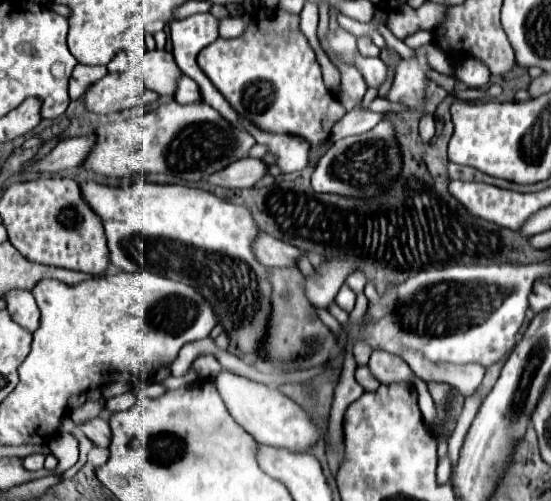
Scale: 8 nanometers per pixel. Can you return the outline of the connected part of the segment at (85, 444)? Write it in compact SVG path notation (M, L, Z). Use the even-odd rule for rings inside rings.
M77 435L76 438L79 443L78 461L71 468L60 475L61 480L73 477L83 467L87 461L88 453L94 446L94 444L84 435Z

